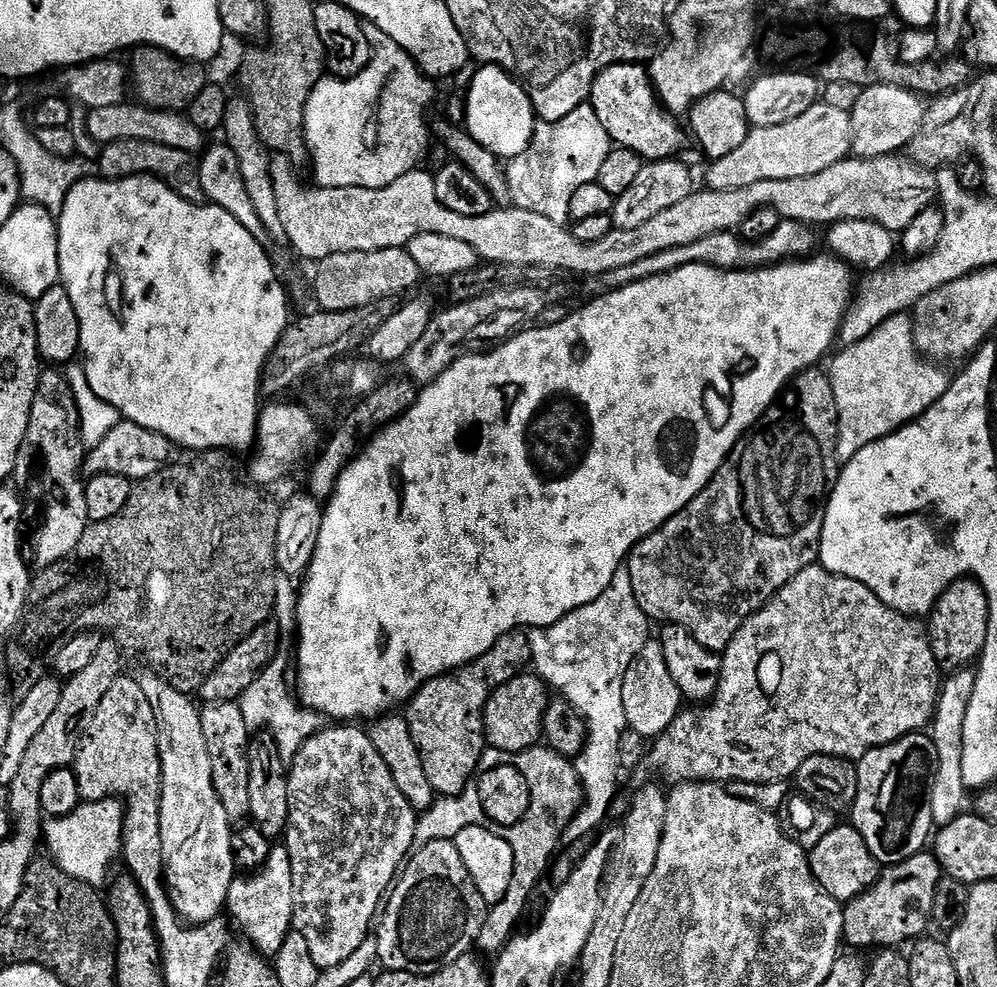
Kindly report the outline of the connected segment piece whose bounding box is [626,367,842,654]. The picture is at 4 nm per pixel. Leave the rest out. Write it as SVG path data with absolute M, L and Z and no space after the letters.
M815 367L799 372L780 393L778 406L769 408L758 427L745 432L733 446L711 482L681 512L632 547L626 561L630 586L634 586L634 598L649 621L682 626L703 648L722 654L752 613L764 607L801 570L817 563L830 482L840 477L842 467L836 457L839 423L834 386L827 371Z

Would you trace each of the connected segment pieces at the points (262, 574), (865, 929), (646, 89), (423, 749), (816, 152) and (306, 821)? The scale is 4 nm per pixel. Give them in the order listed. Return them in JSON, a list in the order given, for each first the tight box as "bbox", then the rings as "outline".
[{"bbox":[10,450,281,694],"outline":[[[213,450],[193,455],[192,464],[180,464],[173,462],[164,468],[158,474],[150,478],[139,481],[133,487],[130,494],[130,502],[122,506],[119,514],[114,514],[114,518],[106,518],[106,522],[97,524],[89,523],[88,529],[82,534],[82,542],[74,546],[74,550],[66,558],[62,558],[54,566],[39,569],[35,573],[32,581],[32,587],[28,590],[28,596],[31,601],[41,600],[42,603],[37,606],[36,612],[40,616],[49,616],[49,620],[28,620],[21,619],[14,635],[11,637],[10,644],[13,649],[25,648],[32,652],[36,659],[36,664],[44,668],[55,661],[56,656],[79,632],[89,630],[99,630],[101,633],[108,634],[116,632],[120,628],[118,643],[125,653],[133,652],[136,656],[141,656],[145,660],[147,667],[153,672],[157,672],[163,680],[170,682],[179,692],[189,694],[199,693],[200,687],[210,674],[214,673],[215,668],[224,658],[251,632],[260,624],[270,620],[273,615],[272,607],[276,604],[276,576],[278,569],[276,566],[276,543],[278,542],[278,520],[280,518],[281,505],[275,504],[267,496],[263,487],[257,486],[247,479],[240,480],[236,473],[236,468],[232,465],[232,460],[227,451]]]},{"bbox":[843,851,942,949],"outline":[[[931,851],[919,852],[897,864],[887,865],[875,884],[865,892],[844,904],[843,943],[849,949],[895,949],[907,942],[923,937],[933,923],[934,898],[938,894],[938,882],[942,873],[940,863]]]},{"bbox":[590,62,684,161],"outline":[[[640,62],[611,64],[596,76],[590,105],[594,108],[613,145],[629,148],[645,161],[667,160],[675,157],[684,144],[681,122],[661,103],[649,69]]]},{"bbox":[406,630,532,796],"outline":[[[517,630],[506,632],[502,638],[486,654],[482,654],[469,664],[464,664],[454,672],[446,672],[443,676],[435,676],[426,682],[412,697],[407,705],[406,719],[414,734],[414,742],[418,746],[418,754],[422,754],[422,767],[426,769],[426,778],[430,778],[430,786],[440,796],[456,796],[470,782],[476,772],[478,762],[486,747],[484,739],[484,707],[492,691],[500,684],[510,682],[510,678],[521,675],[524,667],[532,664],[532,647],[528,632]]]},{"bbox":[707,102,851,190],"outline":[[[821,102],[806,110],[806,114],[794,118],[794,122],[782,122],[782,126],[752,128],[746,142],[742,142],[738,150],[730,150],[726,158],[713,160],[707,165],[707,187],[711,190],[738,190],[742,186],[754,186],[754,182],[806,178],[810,174],[822,174],[822,170],[830,170],[834,162],[849,159],[851,152],[851,115]]]},{"bbox":[286,726,418,970],"outline":[[[325,726],[320,732],[314,733],[298,750],[297,756],[289,767],[288,793],[290,794],[290,814],[288,815],[286,847],[290,854],[290,866],[294,870],[292,926],[294,931],[306,938],[307,945],[310,946],[311,957],[323,970],[330,966],[338,966],[338,962],[346,962],[346,958],[350,958],[350,954],[357,952],[362,946],[362,942],[369,939],[374,928],[374,921],[381,911],[382,901],[389,895],[402,865],[409,859],[416,844],[418,814],[410,806],[410,802],[406,802],[406,798],[402,798],[402,790],[398,790],[398,786],[394,786],[394,778],[390,778],[390,770],[386,766],[386,762],[382,762],[382,754],[378,754],[378,750],[374,750],[374,742],[370,742],[367,731],[360,726]]]}]

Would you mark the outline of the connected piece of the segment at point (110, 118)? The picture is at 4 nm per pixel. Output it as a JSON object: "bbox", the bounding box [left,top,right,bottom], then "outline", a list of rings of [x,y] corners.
{"bbox":[87,102,206,154],"outline":[[[125,102],[118,106],[91,109],[87,115],[88,136],[96,146],[127,142],[131,138],[134,142],[158,142],[158,146],[174,146],[174,150],[186,150],[193,154],[203,153],[206,147],[206,133],[198,130],[198,126],[194,126],[184,112],[167,112],[139,102]]]}

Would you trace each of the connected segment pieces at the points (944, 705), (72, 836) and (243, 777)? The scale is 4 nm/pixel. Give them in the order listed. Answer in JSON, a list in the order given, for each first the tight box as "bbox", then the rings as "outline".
[{"bbox":[930,667,976,826],"outline":[[[971,667],[951,673],[940,685],[940,697],[936,700],[936,714],[932,717],[930,735],[936,747],[936,778],[932,781],[930,814],[933,825],[943,826],[954,822],[964,811],[964,779],[962,778],[962,726],[966,726],[966,710],[970,710],[970,698],[974,698],[976,672]]]},{"bbox":[42,799,125,890],"outline":[[[119,799],[82,802],[70,814],[49,819],[42,828],[42,840],[48,843],[47,855],[70,878],[97,890],[109,883],[108,871],[122,856],[124,847],[125,805]]]},{"bbox":[200,701,250,822],"outline":[[[220,701],[217,704],[205,703],[200,708],[200,717],[202,718],[202,734],[206,734],[206,750],[210,750],[210,770],[214,790],[222,802],[222,810],[226,810],[229,820],[233,822],[247,821],[250,810],[250,766],[248,765],[250,733],[245,719],[242,718],[240,705],[233,701]]]}]

